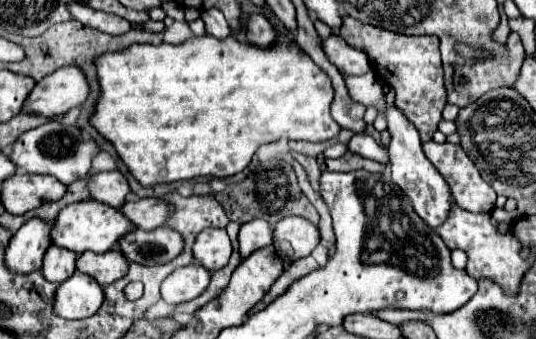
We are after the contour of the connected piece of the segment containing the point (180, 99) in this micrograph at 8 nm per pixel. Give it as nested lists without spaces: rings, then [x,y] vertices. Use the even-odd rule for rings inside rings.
[[[272,26],[274,34],[278,36],[278,40],[268,46],[268,48],[258,48],[252,44],[244,44],[238,40],[218,40],[210,34],[204,34],[200,38],[188,38],[182,44],[134,44],[130,48],[126,48],[124,52],[118,54],[102,54],[102,58],[98,58],[96,66],[98,66],[98,80],[100,80],[100,88],[102,88],[102,96],[96,104],[96,112],[92,116],[92,124],[94,128],[108,138],[114,146],[116,152],[120,154],[120,158],[124,160],[124,164],[130,168],[130,172],[134,174],[136,180],[140,180],[142,186],[154,186],[160,182],[176,182],[176,180],[190,180],[196,176],[214,176],[214,178],[226,178],[226,176],[234,176],[238,172],[242,172],[252,156],[256,154],[256,150],[262,144],[274,142],[278,138],[286,138],[286,140],[306,140],[306,142],[326,142],[338,136],[340,132],[340,124],[330,116],[330,104],[334,98],[334,88],[330,82],[330,76],[312,62],[312,58],[308,54],[302,52],[302,48],[292,40],[290,32],[280,30],[278,26]]]

